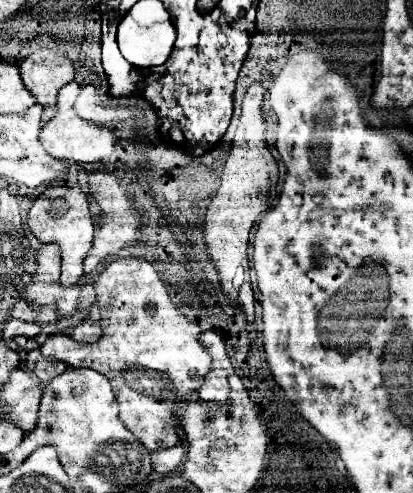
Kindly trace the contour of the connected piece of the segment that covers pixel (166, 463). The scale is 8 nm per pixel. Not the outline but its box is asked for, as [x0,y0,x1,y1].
[151,446,183,476]

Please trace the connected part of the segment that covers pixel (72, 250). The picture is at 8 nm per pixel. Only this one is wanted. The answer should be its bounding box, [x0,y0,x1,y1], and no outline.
[29,186,99,284]

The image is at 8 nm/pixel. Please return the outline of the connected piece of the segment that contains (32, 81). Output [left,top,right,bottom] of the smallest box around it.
[19,44,75,123]

